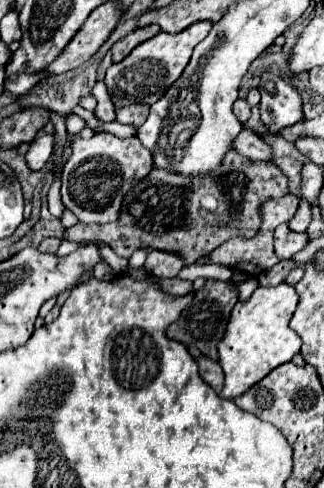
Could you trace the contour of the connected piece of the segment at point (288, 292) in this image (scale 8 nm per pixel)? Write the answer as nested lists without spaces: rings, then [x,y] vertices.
[[[278,284],[278,286],[260,286],[256,292],[246,300],[238,302],[232,310],[230,322],[226,326],[224,338],[218,342],[220,366],[224,368],[224,388],[220,392],[222,398],[236,398],[248,386],[262,380],[268,372],[276,366],[290,362],[302,346],[300,336],[288,326],[294,310],[298,304],[298,294],[292,284]]]

